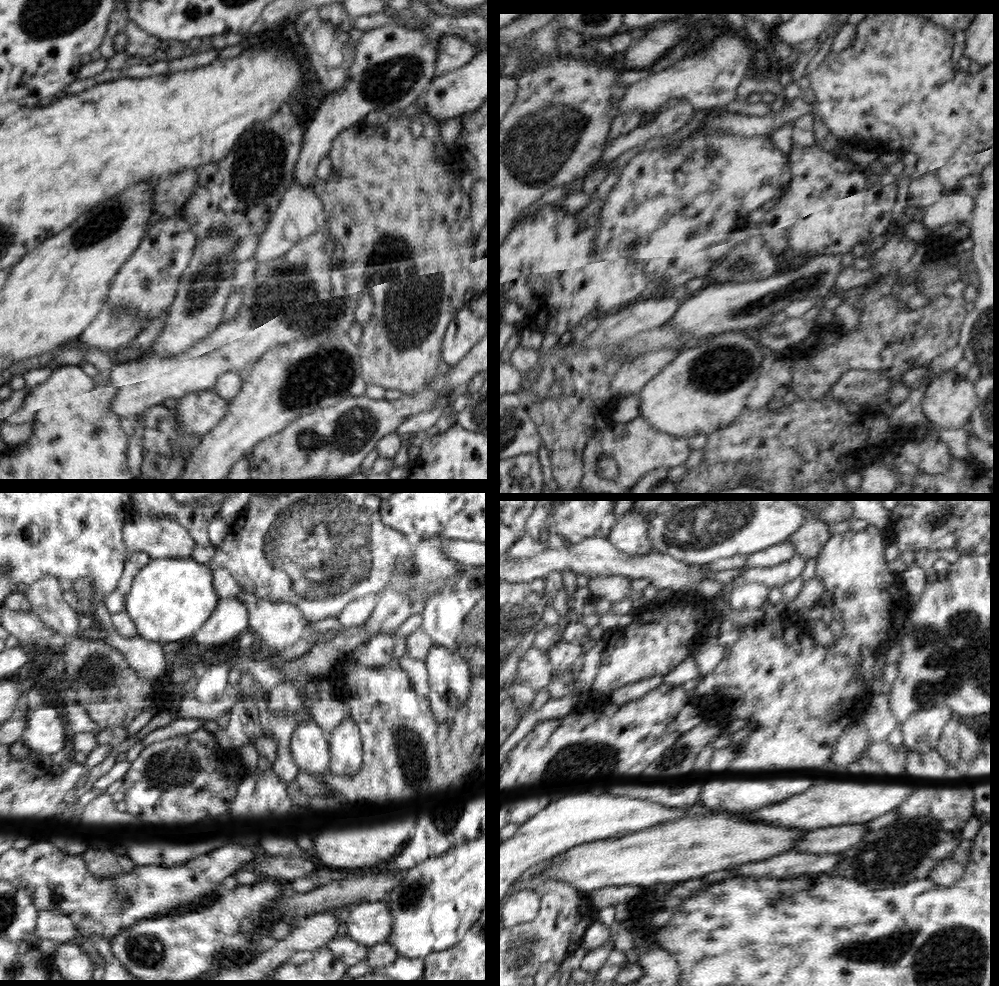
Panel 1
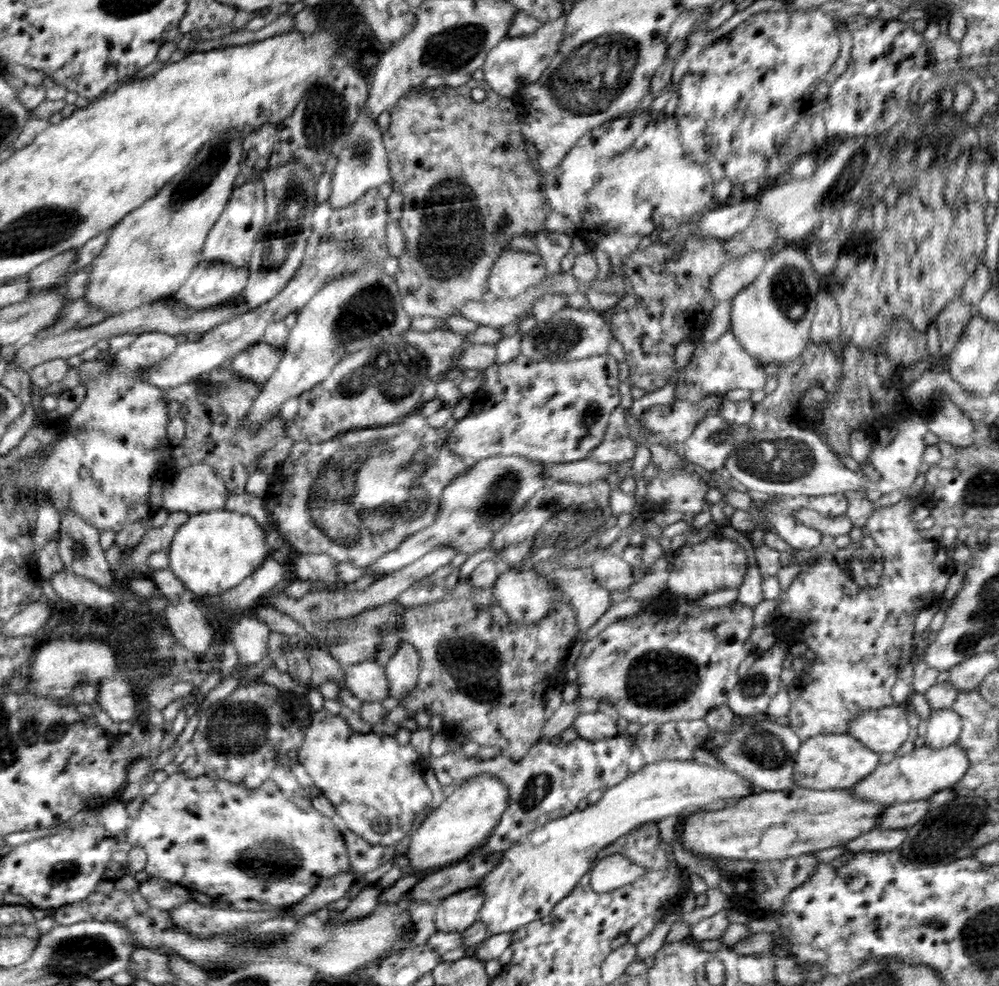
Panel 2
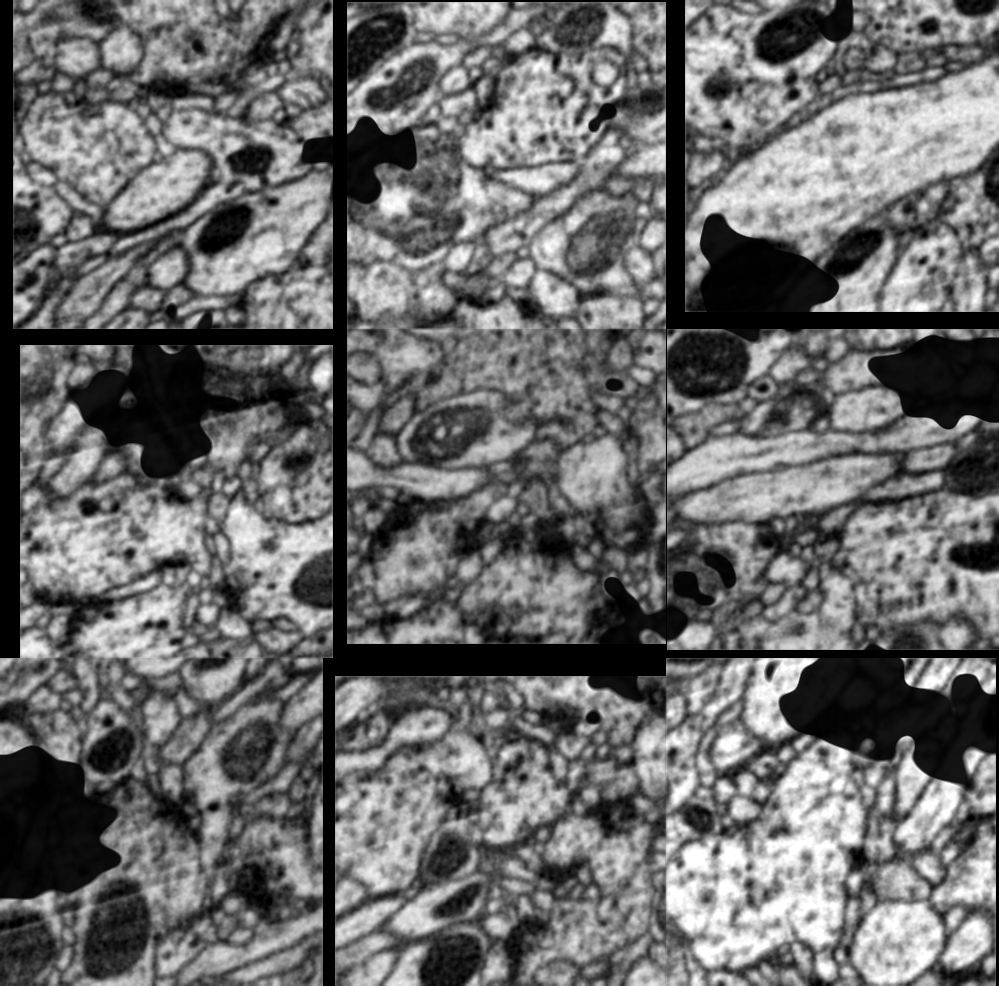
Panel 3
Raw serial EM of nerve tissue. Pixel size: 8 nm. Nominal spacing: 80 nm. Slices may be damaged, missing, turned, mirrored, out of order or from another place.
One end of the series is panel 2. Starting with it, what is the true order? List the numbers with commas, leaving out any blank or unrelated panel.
2, 1, 3

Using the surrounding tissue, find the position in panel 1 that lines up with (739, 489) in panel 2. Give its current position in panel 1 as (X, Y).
(679, 564)

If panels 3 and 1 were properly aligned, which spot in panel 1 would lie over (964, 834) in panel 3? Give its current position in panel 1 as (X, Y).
(235, 509)

